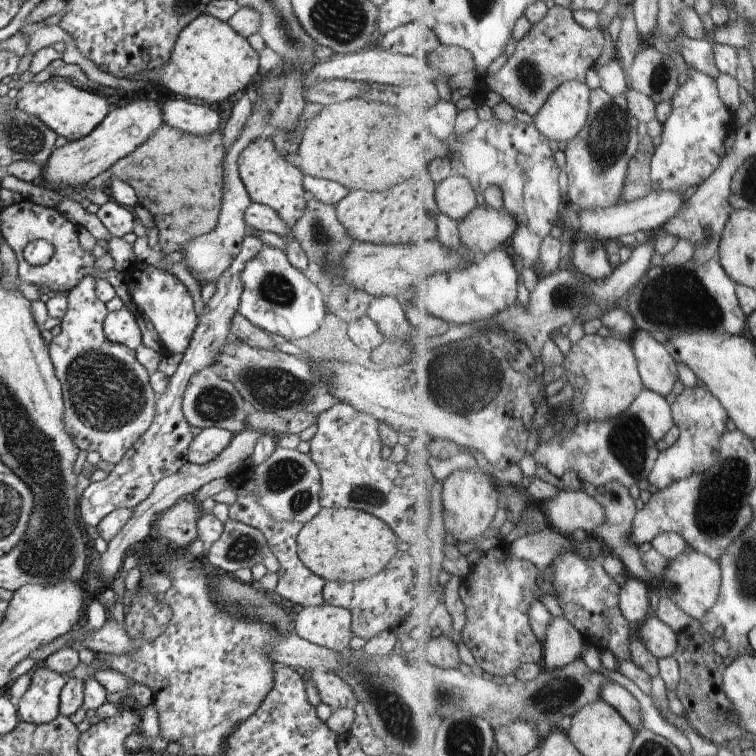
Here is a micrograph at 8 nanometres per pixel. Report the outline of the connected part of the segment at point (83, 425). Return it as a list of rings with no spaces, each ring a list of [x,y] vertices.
[[[86,276],[69,291],[67,309],[60,322],[60,334],[53,336],[48,348],[56,378],[62,385],[64,426],[66,432],[72,436],[72,442],[80,450],[98,452],[102,460],[118,464],[124,454],[134,446],[134,442],[152,426],[152,420],[156,416],[157,393],[150,384],[150,374],[136,359],[136,352],[106,338],[103,322],[109,311],[106,303],[96,296],[94,284],[93,276]]]

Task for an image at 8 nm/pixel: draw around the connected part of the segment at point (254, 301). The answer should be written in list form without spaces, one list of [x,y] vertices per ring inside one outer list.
[[[264,244],[264,248],[242,268],[240,280],[242,296],[237,312],[250,320],[254,326],[272,335],[277,334],[281,340],[306,338],[322,326],[327,313],[322,291],[298,268],[290,264],[282,250]]]

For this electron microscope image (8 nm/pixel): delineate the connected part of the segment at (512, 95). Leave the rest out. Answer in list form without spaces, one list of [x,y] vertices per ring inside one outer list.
[[[555,5],[550,14],[542,22],[535,24],[532,32],[520,41],[518,52],[509,57],[506,66],[500,72],[487,76],[488,84],[504,94],[504,100],[512,107],[535,118],[562,84],[568,80],[588,82],[588,74],[598,62],[606,44],[608,32],[605,29],[586,28],[578,22],[572,7]]]

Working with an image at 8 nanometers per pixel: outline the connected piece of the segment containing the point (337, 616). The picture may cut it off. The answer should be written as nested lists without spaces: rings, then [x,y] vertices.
[[[326,602],[322,606],[298,609],[293,617],[296,634],[321,647],[340,652],[349,646],[354,635],[350,612]]]

